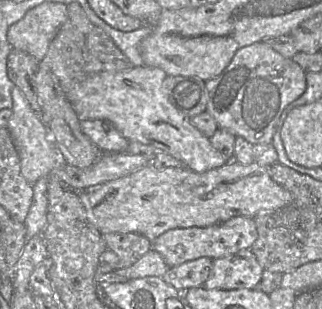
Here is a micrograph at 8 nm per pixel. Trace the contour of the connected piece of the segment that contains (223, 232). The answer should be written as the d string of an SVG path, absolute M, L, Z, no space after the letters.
M235 216L208 227L189 227L168 230L152 241L152 250L157 251L169 268L201 257L213 259L250 249L258 238L254 217Z

